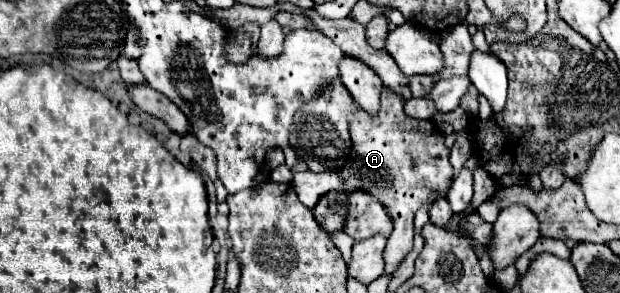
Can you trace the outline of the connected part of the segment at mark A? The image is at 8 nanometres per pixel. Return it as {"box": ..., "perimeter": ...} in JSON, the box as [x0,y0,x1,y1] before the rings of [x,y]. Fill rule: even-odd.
{"box":[340,88,454,272],"perimeter":[[[384,88],[380,114],[370,116],[362,108],[356,108],[350,116],[350,136],[352,136],[352,156],[350,162],[342,168],[340,176],[348,188],[366,190],[388,208],[394,230],[388,238],[384,258],[386,272],[394,270],[398,262],[406,258],[412,250],[414,236],[414,212],[430,202],[430,196],[446,196],[454,176],[450,164],[450,150],[444,146],[444,136],[436,130],[432,122],[414,120],[404,114],[402,96]],[[418,128],[418,130],[416,130]],[[434,128],[434,130],[430,130]]]}

